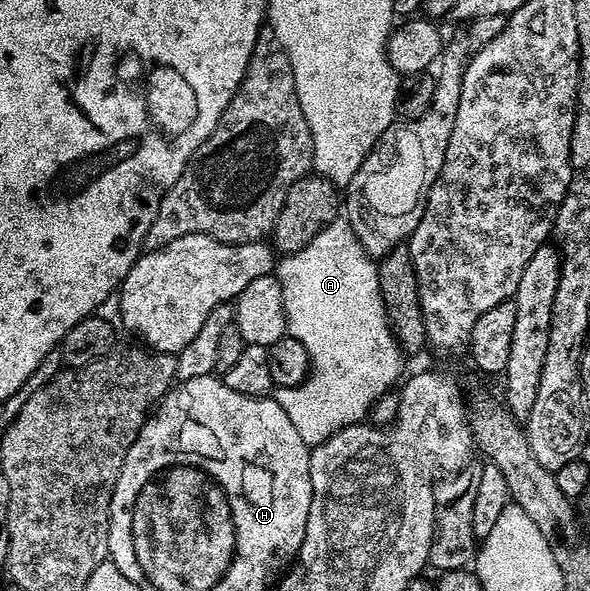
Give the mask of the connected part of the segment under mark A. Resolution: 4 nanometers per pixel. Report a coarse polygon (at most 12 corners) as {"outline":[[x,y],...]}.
{"outline":[[350,220],[278,262],[311,367],[273,400],[314,447],[400,384]]}

